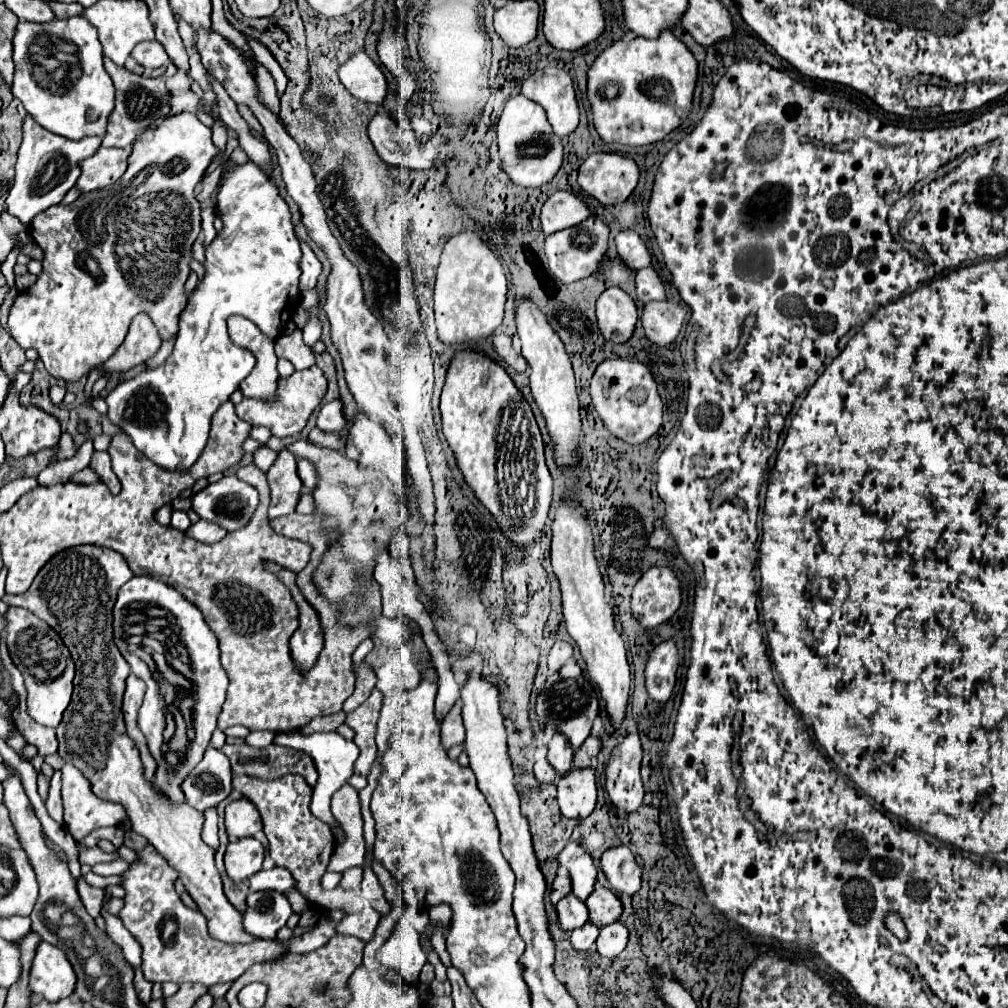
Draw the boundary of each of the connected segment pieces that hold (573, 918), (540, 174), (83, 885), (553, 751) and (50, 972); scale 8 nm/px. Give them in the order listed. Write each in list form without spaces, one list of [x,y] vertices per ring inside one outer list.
[[[567,894],[567,898],[563,898],[555,908],[557,908],[559,926],[565,932],[571,932],[575,928],[581,928],[589,920],[587,906],[583,902],[579,902],[573,894]]]
[[[517,94],[507,100],[505,110],[497,124],[497,138],[499,138],[501,166],[507,172],[507,176],[519,186],[543,186],[561,168],[563,160],[561,138],[555,136],[555,132],[551,130],[545,110],[537,102],[523,98],[523,94]]]
[[[82,876],[78,879],[77,890],[88,914],[96,919],[100,913],[104,891],[87,884]]]
[[[555,734],[549,744],[549,764],[557,770],[559,776],[573,768],[573,750],[561,734]]]
[[[39,942],[29,972],[31,992],[49,1002],[57,1002],[73,992],[75,980],[75,972],[65,952],[49,942]]]

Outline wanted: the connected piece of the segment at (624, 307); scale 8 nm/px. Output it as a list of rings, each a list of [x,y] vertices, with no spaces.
[[[613,286],[597,300],[597,326],[605,340],[627,342],[635,330],[637,306],[627,292]]]

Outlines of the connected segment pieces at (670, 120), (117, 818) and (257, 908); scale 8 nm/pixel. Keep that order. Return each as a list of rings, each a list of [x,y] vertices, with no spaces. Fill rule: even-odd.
[[[663,30],[659,38],[645,40],[633,38],[631,42],[617,40],[613,46],[605,48],[587,72],[587,98],[593,112],[593,126],[603,142],[619,142],[627,146],[645,146],[657,140],[663,140],[671,130],[675,130],[691,110],[691,96],[697,80],[697,60],[687,50],[687,46],[671,34],[671,30]],[[607,86],[617,86],[617,96],[607,96]]]
[[[65,764],[61,768],[61,774],[63,774],[63,778],[61,778],[61,784],[63,784],[61,794],[63,794],[63,806],[65,806],[65,816],[63,818],[65,818],[67,830],[71,832],[71,836],[75,840],[81,840],[87,834],[91,834],[93,830],[103,828],[103,826],[119,826],[127,818],[121,804],[107,802],[107,800],[101,800],[99,796],[95,796],[93,790],[91,790],[89,780],[83,774],[79,774],[79,770],[75,766]]]
[[[253,892],[247,896],[247,912],[243,914],[243,926],[257,938],[273,940],[277,930],[285,926],[291,916],[291,904],[281,892]]]

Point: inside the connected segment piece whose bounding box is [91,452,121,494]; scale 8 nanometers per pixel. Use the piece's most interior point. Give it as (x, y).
(100, 462)

